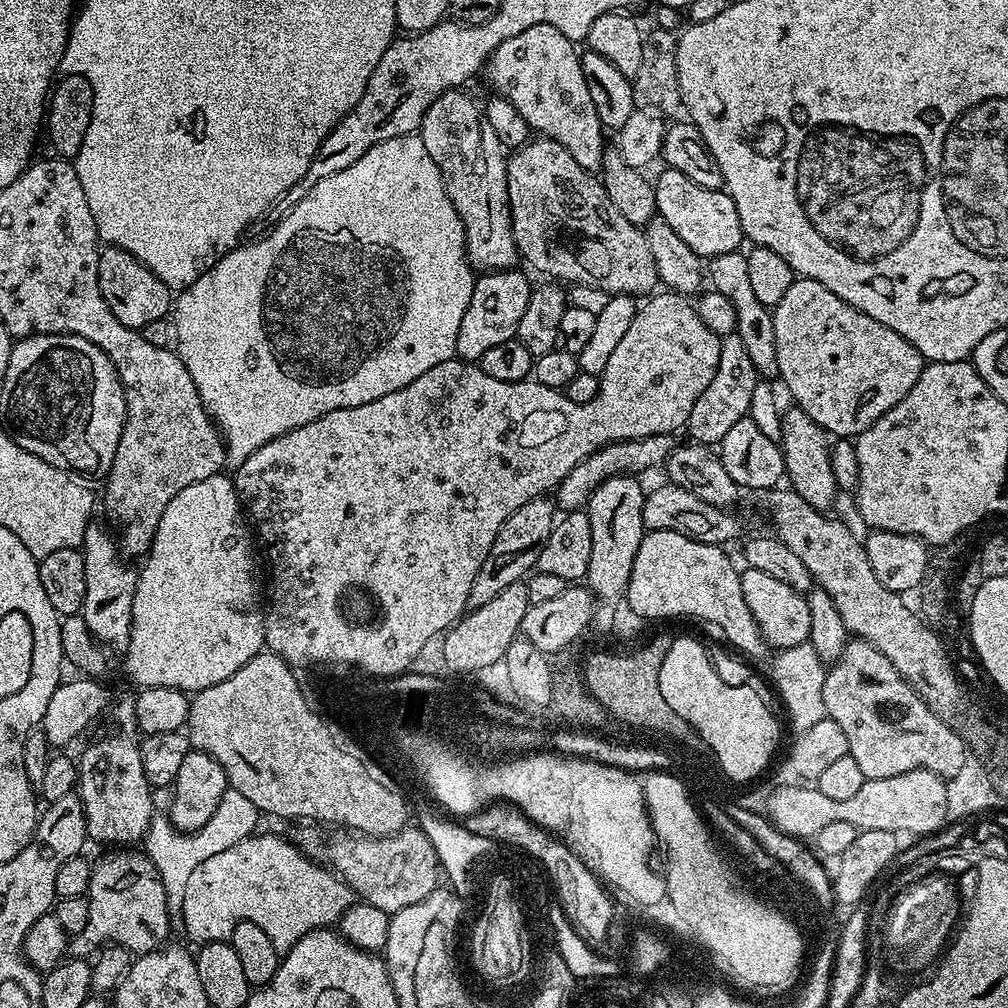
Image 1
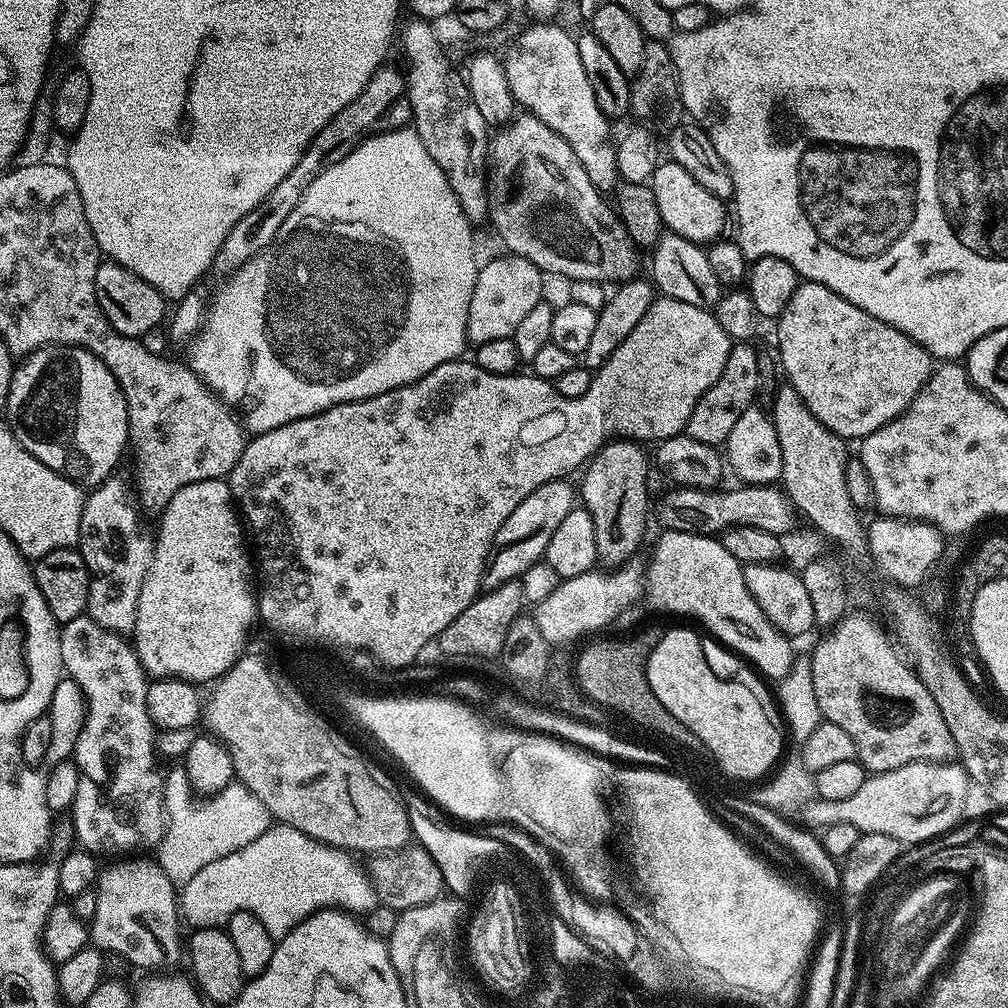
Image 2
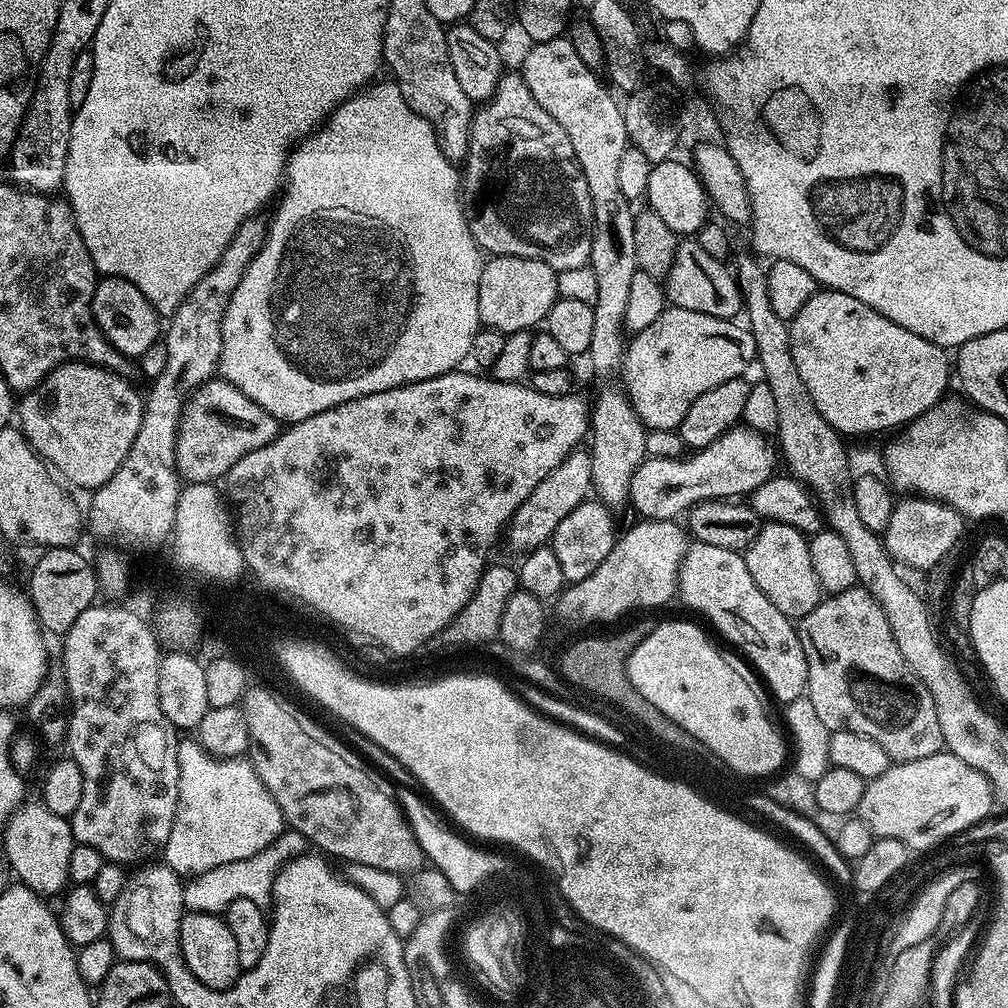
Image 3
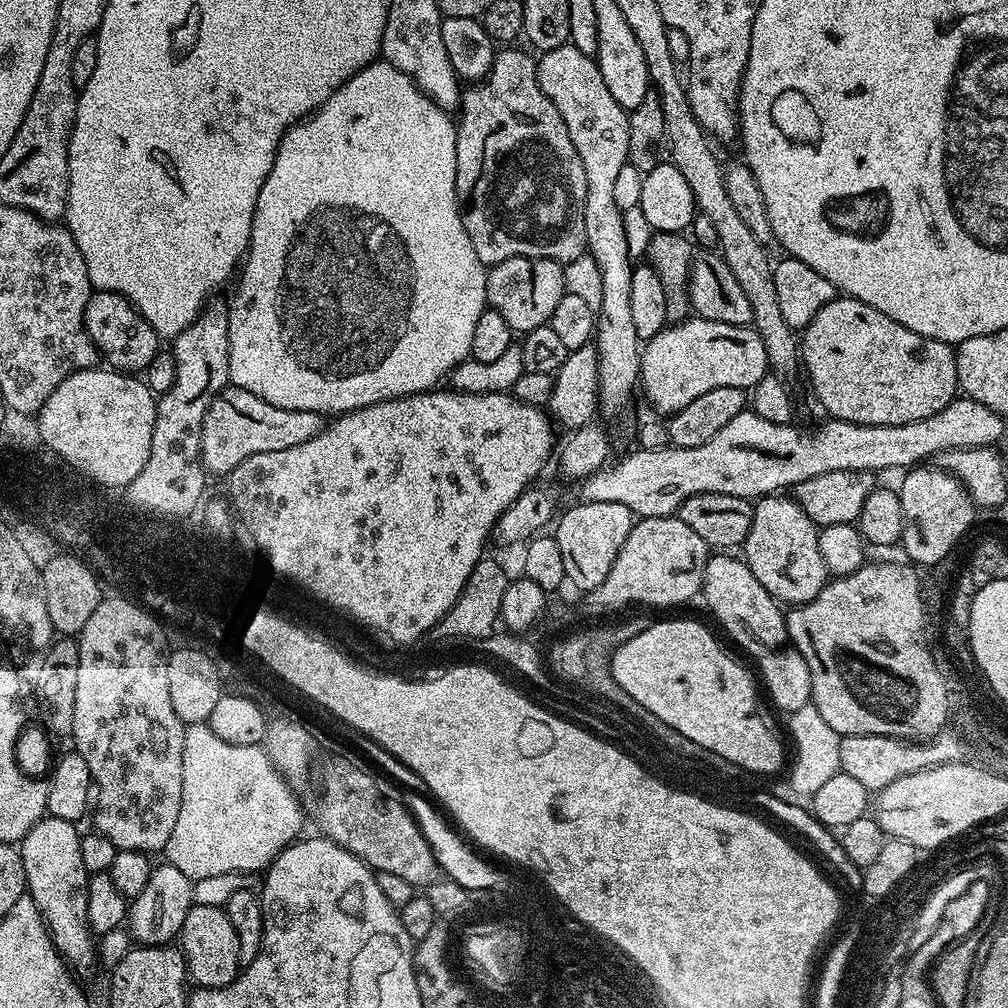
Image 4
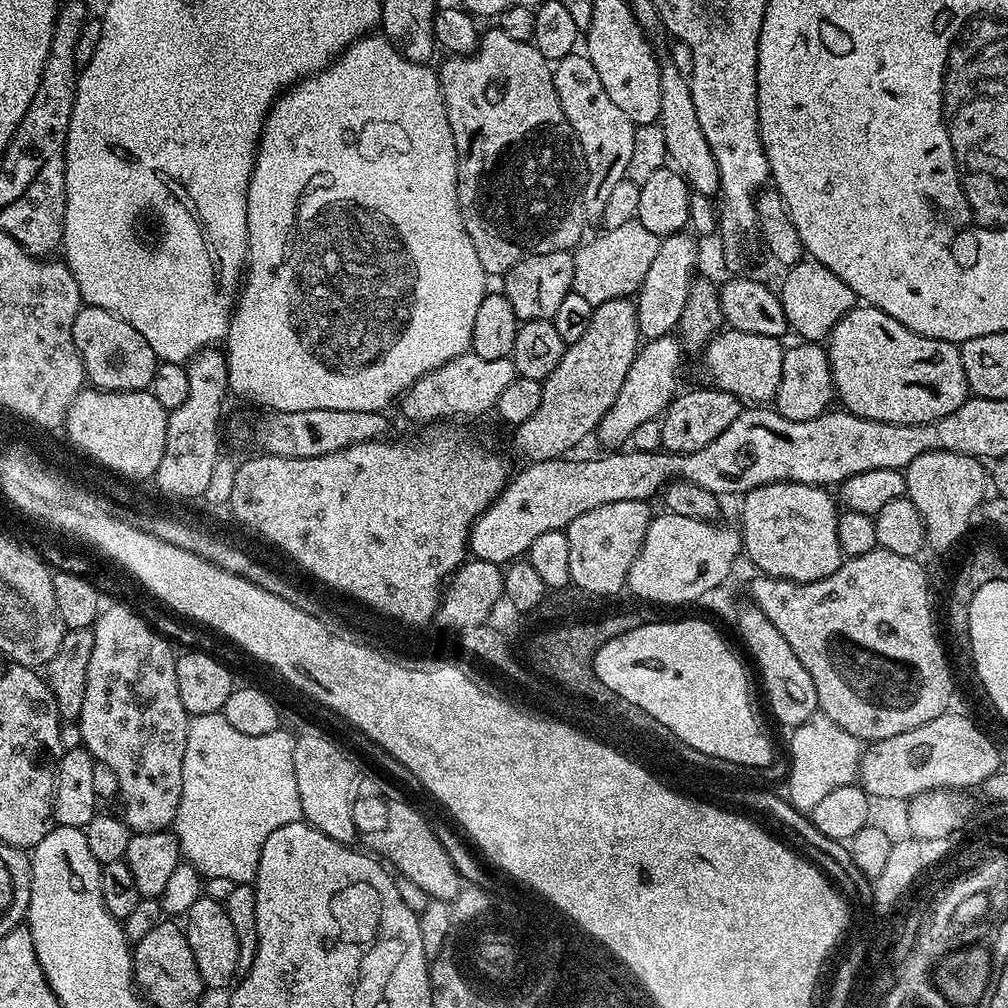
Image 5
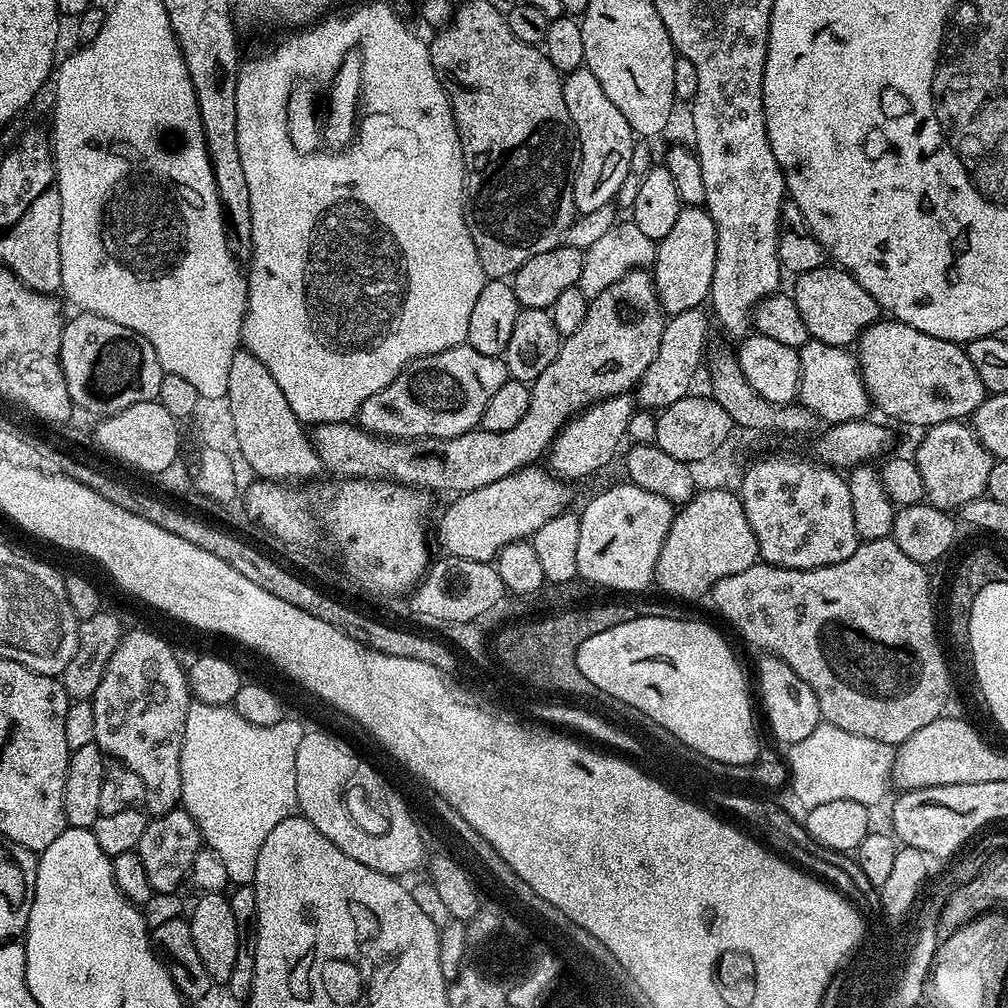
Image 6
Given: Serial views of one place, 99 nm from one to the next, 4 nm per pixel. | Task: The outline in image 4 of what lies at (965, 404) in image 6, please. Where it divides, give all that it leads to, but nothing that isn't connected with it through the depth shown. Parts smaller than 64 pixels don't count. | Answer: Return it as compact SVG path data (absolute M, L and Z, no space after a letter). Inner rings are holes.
M837 295L836 299L826 302L818 314L802 329L802 368L808 371L808 380L812 383L812 392L816 400L828 411L827 415L833 420L845 420L851 424L869 424L870 426L898 426L906 422L918 422L922 418L930 418L938 414L950 401L958 396L958 370L956 369L956 354L953 345L926 338L922 334L914 334L914 330L906 330L894 318L886 318L882 310L874 310L874 306L866 306L866 302L858 302L852 296Z

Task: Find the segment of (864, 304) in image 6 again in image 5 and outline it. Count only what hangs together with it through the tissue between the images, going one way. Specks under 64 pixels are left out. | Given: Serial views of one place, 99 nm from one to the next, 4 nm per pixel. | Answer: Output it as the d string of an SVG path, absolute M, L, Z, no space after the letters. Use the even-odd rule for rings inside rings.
M801 258L797 264L787 269L784 281L778 287L782 310L788 319L789 329L797 332L804 342L824 342L834 330L834 326L852 308L857 307L858 298L834 270L826 270L822 262L811 258Z

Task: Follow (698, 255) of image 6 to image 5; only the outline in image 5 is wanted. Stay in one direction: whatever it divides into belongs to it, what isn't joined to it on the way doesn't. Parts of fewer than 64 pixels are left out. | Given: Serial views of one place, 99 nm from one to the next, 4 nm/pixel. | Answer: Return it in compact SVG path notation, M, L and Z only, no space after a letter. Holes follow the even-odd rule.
M687 231L676 232L661 239L658 254L655 255L650 270L642 279L640 289L634 296L640 335L644 340L653 340L677 331L682 309L686 306L688 288L694 279L692 271L696 268L695 242L697 243Z

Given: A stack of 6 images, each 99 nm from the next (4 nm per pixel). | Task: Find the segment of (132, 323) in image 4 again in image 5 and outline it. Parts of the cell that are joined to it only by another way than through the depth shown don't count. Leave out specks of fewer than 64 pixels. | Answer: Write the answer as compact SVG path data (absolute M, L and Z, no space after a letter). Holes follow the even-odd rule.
M91 306L81 307L72 323L72 341L82 358L84 375L91 387L103 388L105 392L143 392L151 389L158 363L154 350L150 350L150 342L146 342L146 338L142 338L130 322L118 318L118 314Z

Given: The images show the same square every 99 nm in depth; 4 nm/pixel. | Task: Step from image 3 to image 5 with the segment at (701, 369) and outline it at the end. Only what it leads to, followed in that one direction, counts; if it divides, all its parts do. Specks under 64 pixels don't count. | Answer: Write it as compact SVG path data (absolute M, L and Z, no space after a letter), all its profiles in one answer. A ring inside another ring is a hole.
M728 328L727 330L721 330L713 336L712 341L705 344L702 349L702 357L704 356L704 372L709 376L711 383L717 388L721 388L724 392L734 394L741 402L747 402L752 406L764 406L769 402L775 401L776 391L778 386L782 382L782 362L784 361L784 354L786 351L785 345L780 345L781 341L774 336L763 336L762 334L750 334L749 332L740 332L737 328Z

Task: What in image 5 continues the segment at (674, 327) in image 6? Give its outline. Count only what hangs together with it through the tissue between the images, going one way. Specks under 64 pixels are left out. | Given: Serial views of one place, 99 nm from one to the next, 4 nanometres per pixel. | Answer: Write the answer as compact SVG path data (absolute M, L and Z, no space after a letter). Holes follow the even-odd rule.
M675 335L659 336L653 340L644 340L636 353L634 362L630 362L630 370L626 370L626 382L622 382L622 390L618 390L618 398L614 398L614 406L606 410L602 422L594 433L600 439L601 449L616 450L631 441L634 429L642 422L663 417L669 404L676 399L676 363L682 357L682 345Z

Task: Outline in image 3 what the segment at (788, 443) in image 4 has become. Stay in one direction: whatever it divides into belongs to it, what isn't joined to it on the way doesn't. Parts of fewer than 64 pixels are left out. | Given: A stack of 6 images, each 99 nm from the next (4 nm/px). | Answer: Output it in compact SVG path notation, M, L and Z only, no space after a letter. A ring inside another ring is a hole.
M737 426L710 442L710 446L683 458L645 458L634 470L631 507L636 507L646 520L676 520L704 500L747 497L777 471L778 452L768 444L769 439L760 432Z

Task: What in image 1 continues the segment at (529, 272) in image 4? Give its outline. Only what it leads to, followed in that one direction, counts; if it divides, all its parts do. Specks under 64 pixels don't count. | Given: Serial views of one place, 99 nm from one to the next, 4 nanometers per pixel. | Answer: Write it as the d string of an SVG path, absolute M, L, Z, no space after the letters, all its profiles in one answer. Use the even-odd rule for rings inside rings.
M520 270L477 275L474 294L470 294L470 306L466 306L466 314L462 314L462 326L458 326L456 356L461 360L479 362L486 350L516 339L518 322L522 322L522 314L526 310L526 302L530 302L533 287L533 281L528 281Z

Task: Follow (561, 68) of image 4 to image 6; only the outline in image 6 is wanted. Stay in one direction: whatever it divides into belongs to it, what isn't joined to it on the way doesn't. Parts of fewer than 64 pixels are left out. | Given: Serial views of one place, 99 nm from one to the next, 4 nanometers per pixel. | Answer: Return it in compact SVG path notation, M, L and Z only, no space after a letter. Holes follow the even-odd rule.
M578 67L563 77L562 98L566 98L566 110L570 110L570 118L576 127L576 136L580 140L580 166L576 169L574 178L574 206L577 213L592 212L602 206L613 203L619 194L619 187L623 185L626 172L630 169L631 154L634 147L634 133L632 127L622 118L622 110L606 98L606 90L602 90L598 78L590 74L586 67Z

